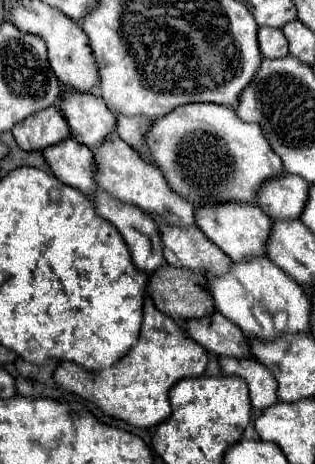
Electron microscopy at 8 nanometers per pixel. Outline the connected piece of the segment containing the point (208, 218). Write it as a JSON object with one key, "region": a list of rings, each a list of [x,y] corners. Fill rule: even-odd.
{"region":[[[225,204],[223,208],[211,208],[211,212],[195,212],[197,226],[203,234],[217,244],[231,260],[245,262],[251,258],[265,258],[267,256],[267,240],[271,234],[271,220],[259,206],[247,204]]]}

